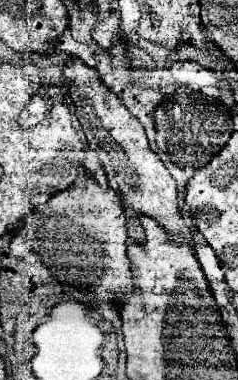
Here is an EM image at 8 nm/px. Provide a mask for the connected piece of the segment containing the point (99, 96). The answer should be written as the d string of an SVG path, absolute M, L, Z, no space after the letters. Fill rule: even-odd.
M71 60L71 66L63 72L63 84L69 90L69 96L75 106L77 120L81 122L81 128L87 136L87 144L91 150L95 150L99 162L105 168L109 186L119 194L121 202L127 204L127 222L129 222L129 238L135 242L143 242L143 230L141 230L141 214L155 218L157 224L173 236L181 236L195 252L193 236L187 224L181 218L181 212L177 208L177 188L175 180L159 160L159 156L149 148L145 130L141 122L121 104L121 100L103 84L101 76L87 68L81 60Z

